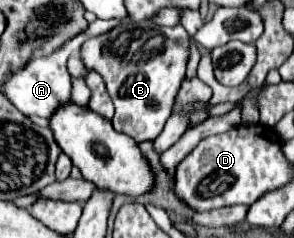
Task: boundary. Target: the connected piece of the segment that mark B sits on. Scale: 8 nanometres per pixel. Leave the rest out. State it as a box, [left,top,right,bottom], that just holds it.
[81,21,191,143]

